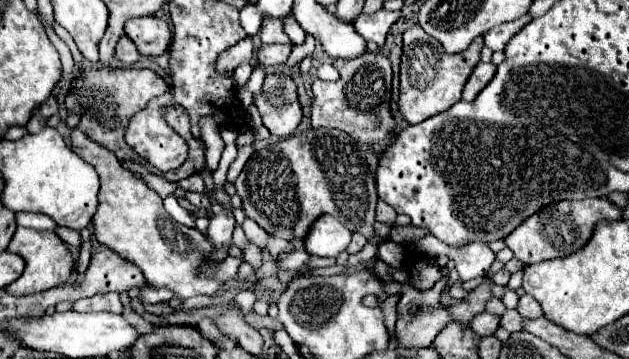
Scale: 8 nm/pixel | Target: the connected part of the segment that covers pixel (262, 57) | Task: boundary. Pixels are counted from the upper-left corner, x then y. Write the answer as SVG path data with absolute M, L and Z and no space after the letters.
M262 45L258 49L258 63L262 67L274 67L286 63L292 47L290 45Z

